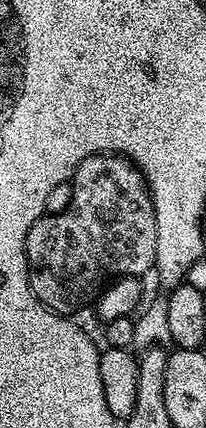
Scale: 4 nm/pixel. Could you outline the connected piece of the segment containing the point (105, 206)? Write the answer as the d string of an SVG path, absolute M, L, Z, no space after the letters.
M90 155L72 174L71 200L61 213L46 213L29 229L27 238L27 276L33 293L50 311L74 316L86 303L94 304L101 292L116 279L143 277L155 266L157 257L157 221L143 174L121 155Z

